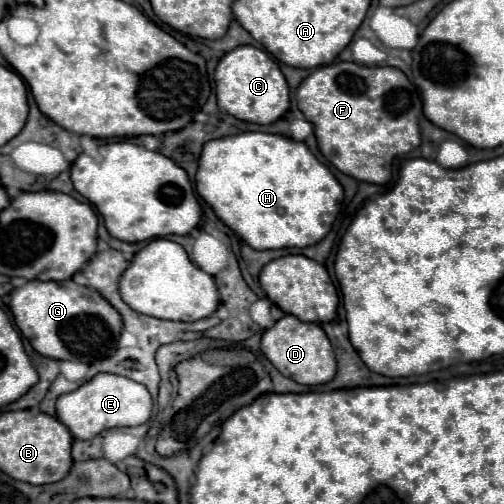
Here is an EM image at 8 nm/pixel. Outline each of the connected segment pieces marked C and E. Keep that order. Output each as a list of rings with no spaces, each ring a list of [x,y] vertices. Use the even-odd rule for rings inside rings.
[[[237,46],[221,58],[215,70],[217,106],[231,116],[255,124],[273,124],[289,110],[289,86],[279,64],[261,48]]]
[[[97,374],[87,384],[79,386],[69,394],[59,396],[57,400],[57,418],[79,440],[91,440],[101,430],[107,428],[141,426],[151,418],[151,410],[153,410],[153,400],[149,396],[149,390],[139,382],[133,382],[117,374]]]

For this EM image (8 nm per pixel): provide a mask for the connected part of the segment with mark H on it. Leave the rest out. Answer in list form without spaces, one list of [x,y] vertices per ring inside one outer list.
[[[265,132],[209,140],[199,158],[195,184],[215,214],[255,250],[317,244],[331,230],[343,202],[341,184],[303,142]]]

